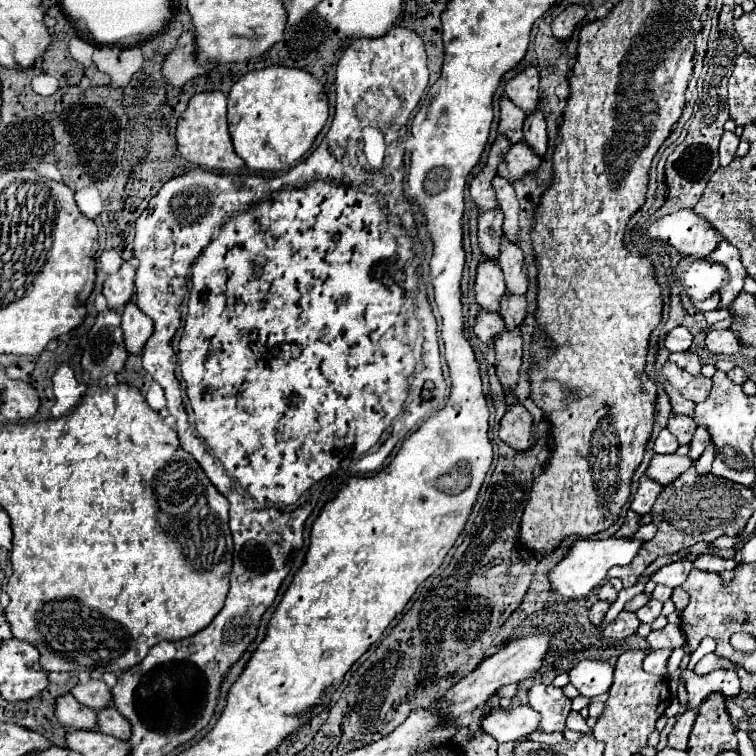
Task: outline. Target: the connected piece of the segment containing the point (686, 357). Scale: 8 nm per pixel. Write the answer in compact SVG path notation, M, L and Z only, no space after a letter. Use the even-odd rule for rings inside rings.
M670 353L668 357L672 363L676 363L678 367L682 367L684 371L688 371L690 375L698 375L700 373L700 357L694 353Z

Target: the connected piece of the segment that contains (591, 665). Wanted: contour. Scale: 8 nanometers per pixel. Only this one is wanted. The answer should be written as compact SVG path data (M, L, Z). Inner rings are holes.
M580 661L568 671L568 677L580 695L596 697L610 689L612 671L614 667L608 661Z

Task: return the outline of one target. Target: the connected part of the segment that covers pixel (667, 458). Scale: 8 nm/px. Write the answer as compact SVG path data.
M654 455L650 459L646 475L652 481L660 483L660 485L668 485L668 483L672 483L672 479L676 479L680 473L684 473L692 465L694 463L688 457L680 457L680 455Z

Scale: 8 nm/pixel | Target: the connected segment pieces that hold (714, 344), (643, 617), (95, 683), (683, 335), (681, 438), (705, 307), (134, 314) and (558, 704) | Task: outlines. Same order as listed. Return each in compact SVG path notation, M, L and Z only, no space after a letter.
M730 329L710 331L706 335L706 347L714 355L736 355L740 351L740 341Z
M652 597L644 607L640 607L640 609L636 611L636 615L638 615L638 619L640 619L642 623L652 623L652 621L660 615L660 609L662 609L662 603Z
M90 679L88 683L78 683L70 691L78 703L84 703L86 707L98 711L100 707L106 707L110 703L110 687L102 679Z
M678 325L666 335L664 345L668 351L688 351L692 345L692 333L684 325Z
M670 415L670 419L668 419L668 431L678 439L680 445L690 443L696 427L698 425L688 415Z
M712 293L708 299L704 299L704 301L692 301L692 305L696 307L696 309L700 309L700 311L712 311L712 309L716 309L718 307L718 301L720 301L720 295L718 293Z
M136 295L126 303L122 311L122 329L124 329L124 343L130 353L140 353L148 337L152 335L152 319L140 311L136 303Z
M534 685L528 695L528 707L540 713L540 725L538 731L554 733L566 729L566 717L570 713L570 699L562 693L562 689L556 689L552 685Z

